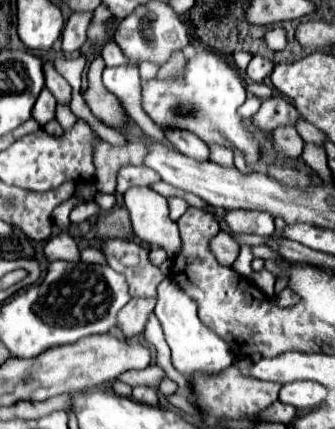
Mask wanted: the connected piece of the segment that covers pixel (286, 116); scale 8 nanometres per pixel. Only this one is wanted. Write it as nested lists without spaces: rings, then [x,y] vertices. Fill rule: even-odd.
[[[282,97],[264,99],[260,111],[252,117],[254,125],[258,125],[266,133],[272,133],[272,129],[276,129],[278,125],[286,125],[286,123],[296,125],[298,119],[300,119],[300,115],[294,109],[294,105]]]

